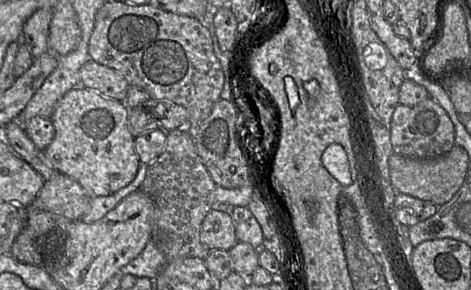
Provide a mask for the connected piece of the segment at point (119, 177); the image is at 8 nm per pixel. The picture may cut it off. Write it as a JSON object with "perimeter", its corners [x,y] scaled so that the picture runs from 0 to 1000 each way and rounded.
{"perimeter":[[[166,297],[161,303],[151,307],[119,359],[115,386],[108,400],[108,417],[117,441],[117,476],[113,490],[91,521],[98,548],[102,552],[102,559],[115,586],[138,600],[140,607],[163,624],[193,683],[231,676],[248,662],[251,655],[268,645],[289,610],[297,569],[297,552],[285,507],[287,476],[280,469],[272,441],[272,390],[274,372],[259,348],[223,334],[221,328],[212,324],[210,317],[197,307],[180,303],[176,297]]]}

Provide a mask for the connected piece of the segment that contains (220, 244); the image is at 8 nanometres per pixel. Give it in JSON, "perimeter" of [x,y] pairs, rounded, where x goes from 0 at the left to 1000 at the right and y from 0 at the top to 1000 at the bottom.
{"perimeter":[[[446,724],[429,766],[427,831],[448,862],[486,866],[503,838],[499,776],[486,734]]]}

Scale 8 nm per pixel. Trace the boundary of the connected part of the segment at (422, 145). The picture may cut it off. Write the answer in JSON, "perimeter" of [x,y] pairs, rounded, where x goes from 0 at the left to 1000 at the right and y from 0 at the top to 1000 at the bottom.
{"perimeter":[[[917,338],[881,366],[845,359],[828,424],[834,528],[868,545],[909,548],[949,528],[966,500],[966,438],[949,386]]]}

